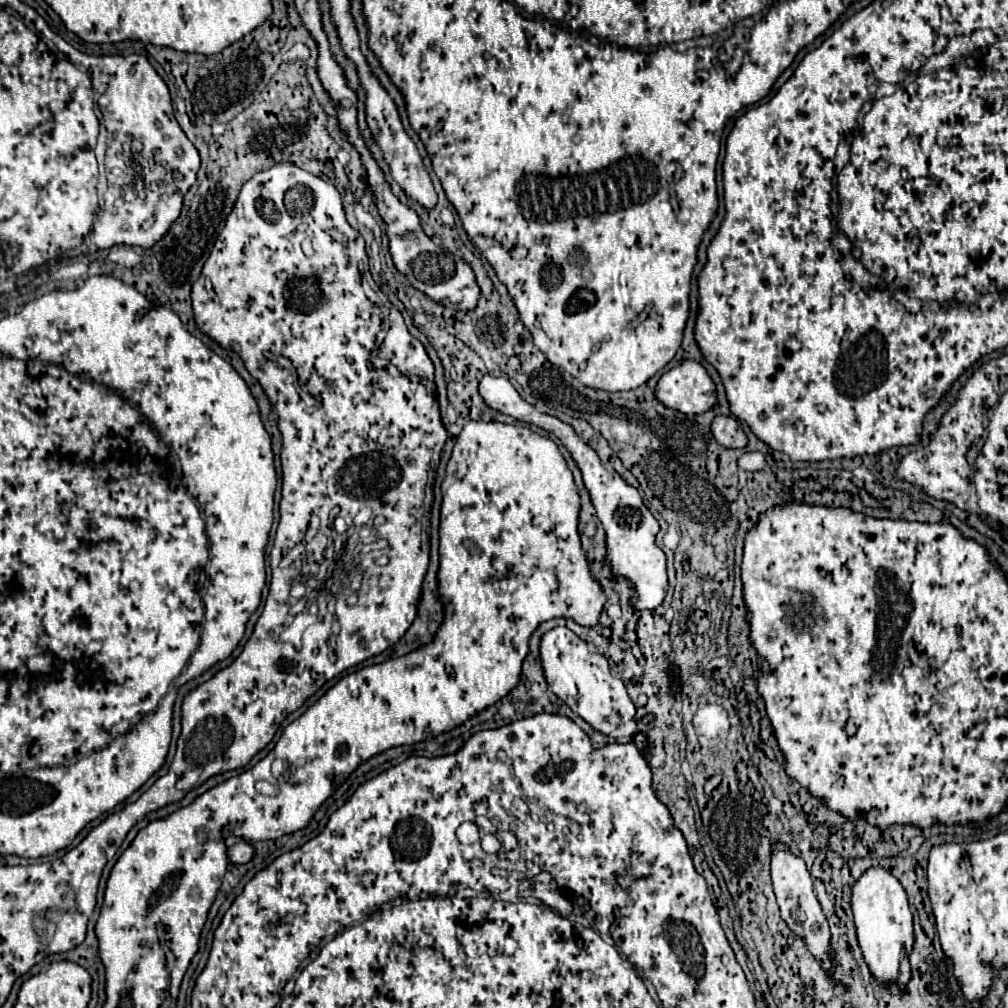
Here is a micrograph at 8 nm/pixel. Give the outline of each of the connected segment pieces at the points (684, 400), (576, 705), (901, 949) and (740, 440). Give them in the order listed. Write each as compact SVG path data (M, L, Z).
M684 360L680 366L664 372L656 384L654 390L656 398L666 406L666 408L674 408L682 414L702 414L706 410L710 410L716 404L716 388L714 382L710 380L708 372L704 370L702 364L694 362L694 360Z
M556 626L542 636L540 660L548 688L592 728L610 734L622 722L634 718L636 708L626 692L624 682L618 676L612 676L608 660L600 652L590 652L588 644L582 638L578 638L570 628Z
M870 868L852 888L852 910L862 956L880 984L906 986L910 982L910 950L914 948L912 912L902 884L884 868Z
M716 416L712 420L712 434L724 448L746 448L748 444L744 430L732 416Z

